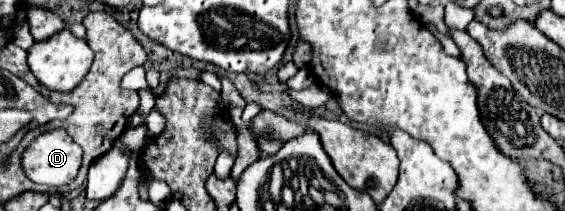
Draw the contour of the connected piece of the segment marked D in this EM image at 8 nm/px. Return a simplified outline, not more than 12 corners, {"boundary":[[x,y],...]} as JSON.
{"boundary":[[62,128],[38,134],[22,154],[36,184],[70,184],[82,148]]}

